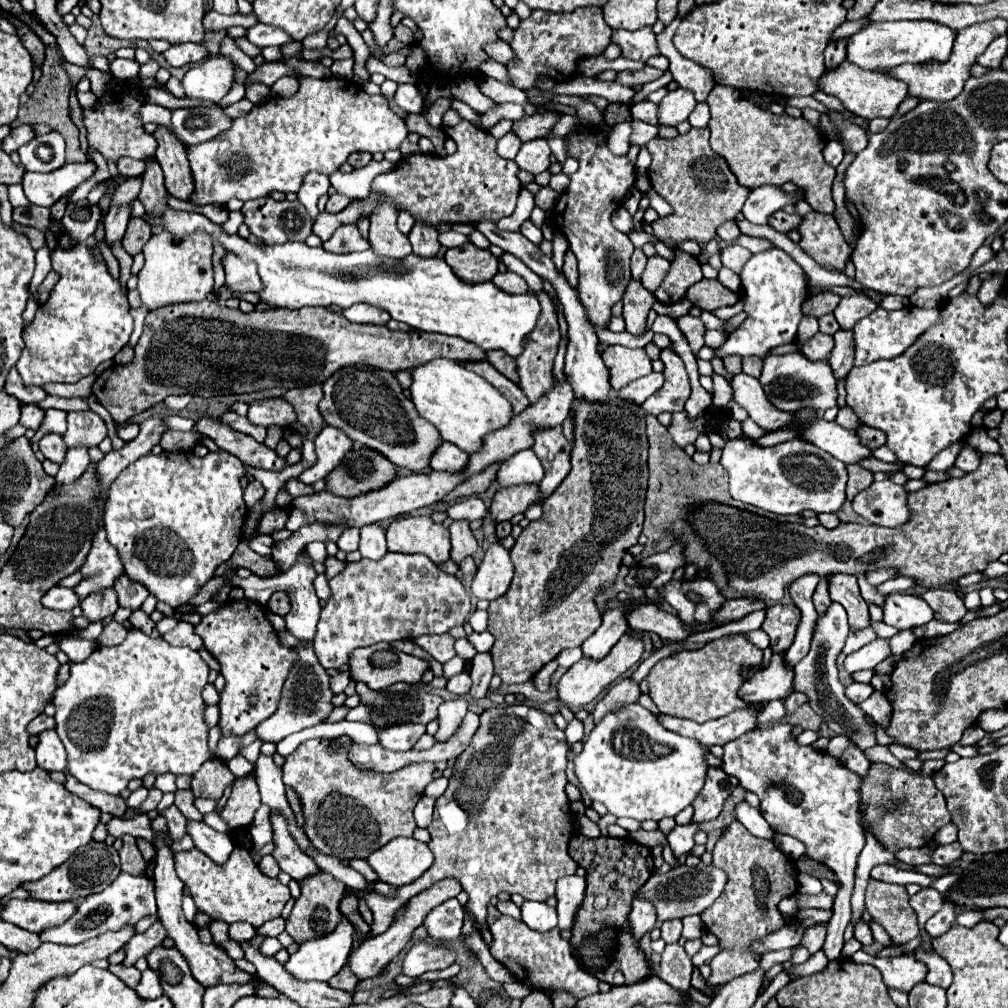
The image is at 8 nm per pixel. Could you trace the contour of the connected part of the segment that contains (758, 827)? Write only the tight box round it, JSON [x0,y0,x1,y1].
[735,802,773,838]

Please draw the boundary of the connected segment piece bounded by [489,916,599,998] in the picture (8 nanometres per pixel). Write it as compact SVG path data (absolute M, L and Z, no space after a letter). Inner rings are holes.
M499 916L497 922L489 928L493 934L493 944L491 944L491 954L495 960L505 964L511 974L523 982L529 988L537 990L561 990L569 992L575 998L585 998L589 994L599 992L599 980L591 974L587 974L575 960L571 952L571 944L559 936L559 928L553 928L551 932L535 932L527 928L521 920L509 918L509 916Z

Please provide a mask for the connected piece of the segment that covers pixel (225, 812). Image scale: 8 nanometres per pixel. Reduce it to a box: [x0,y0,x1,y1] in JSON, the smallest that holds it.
[221,772,261,828]

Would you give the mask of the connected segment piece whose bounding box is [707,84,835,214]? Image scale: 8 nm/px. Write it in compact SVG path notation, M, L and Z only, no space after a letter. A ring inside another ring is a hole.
M719 84L711 90L707 104L711 110L711 148L727 160L739 184L755 190L759 186L783 186L785 182L793 182L797 188L803 188L813 210L823 214L835 212L831 196L835 168L823 158L827 140L823 140L821 134L815 138L815 128L805 118L791 118L787 114L777 116L743 98L735 88Z

